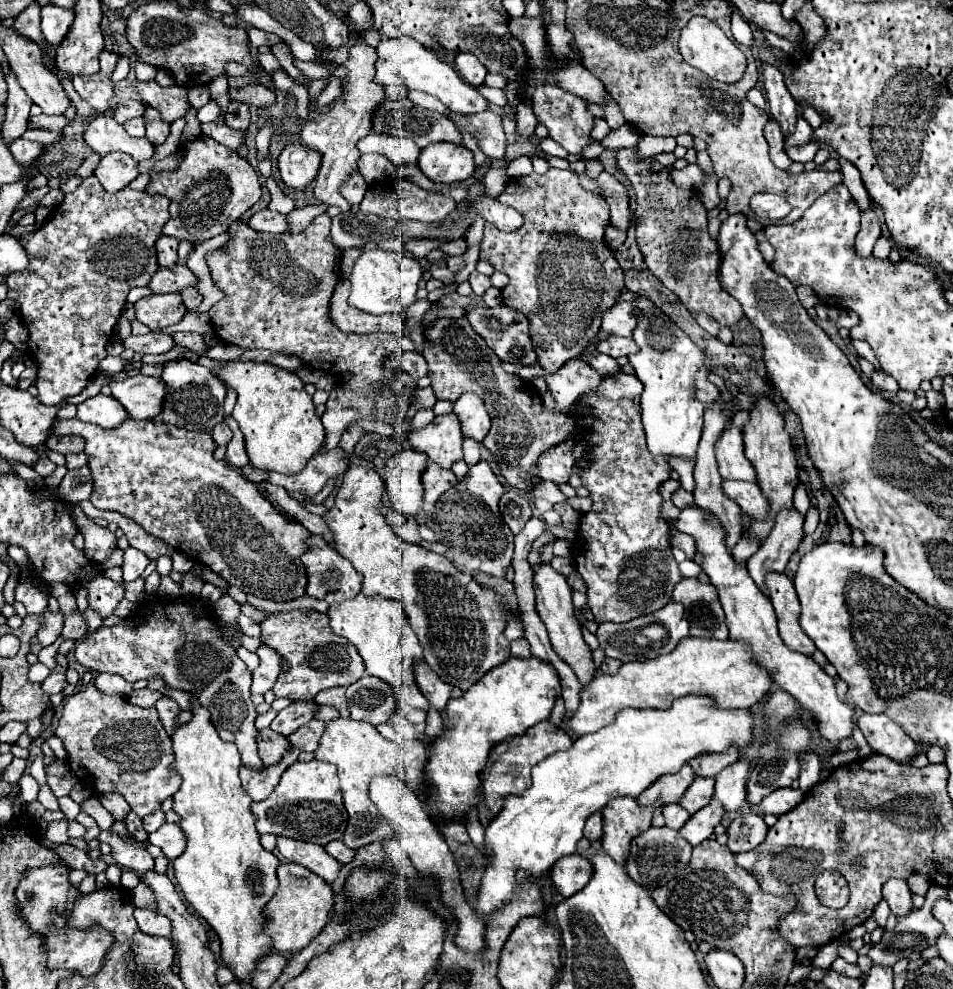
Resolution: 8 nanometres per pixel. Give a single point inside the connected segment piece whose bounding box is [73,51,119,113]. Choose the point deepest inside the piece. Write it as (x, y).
(97, 90)

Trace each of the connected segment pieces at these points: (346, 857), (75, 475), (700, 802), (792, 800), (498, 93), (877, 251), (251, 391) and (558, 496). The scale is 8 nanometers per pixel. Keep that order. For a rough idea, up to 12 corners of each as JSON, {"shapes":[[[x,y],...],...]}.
{"shapes":[[[341,839],[325,847],[339,863],[349,863],[355,851],[347,849]],[[91,469],[68,470],[59,496],[70,504],[89,500]],[[697,777],[679,803],[693,815],[713,797],[713,779]],[[777,789],[759,803],[763,815],[791,811],[805,793],[801,789]],[[479,87],[479,91],[491,103],[503,107],[507,97],[503,89]],[[881,235],[875,243],[873,255],[887,259],[893,241],[887,235]],[[227,361],[249,463],[299,473],[325,429],[295,373]],[[542,480],[532,491],[553,505],[567,499],[558,486]]]}

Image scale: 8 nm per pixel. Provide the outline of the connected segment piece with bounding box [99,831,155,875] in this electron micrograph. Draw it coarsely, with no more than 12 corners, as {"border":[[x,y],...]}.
{"border":[[111,831],[99,841],[111,845],[115,863],[139,875],[155,869],[143,847],[123,841]]}

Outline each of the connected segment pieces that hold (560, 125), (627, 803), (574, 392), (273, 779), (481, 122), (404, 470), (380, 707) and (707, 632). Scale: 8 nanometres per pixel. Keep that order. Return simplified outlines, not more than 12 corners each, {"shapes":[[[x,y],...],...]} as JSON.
{"shapes":[[[535,81],[533,111],[551,139],[585,163],[591,179],[603,171],[593,143],[587,99]],[[633,797],[603,813],[601,845],[619,865],[631,839],[651,827],[653,807]],[[581,359],[557,373],[519,367],[521,379],[543,377],[557,411],[567,411],[603,379]],[[289,747],[271,767],[241,765],[239,777],[253,801],[263,801],[301,751]],[[493,111],[455,115],[455,125],[479,139],[481,149],[505,155],[503,121]],[[403,447],[385,461],[385,491],[397,511],[423,509],[427,455]],[[369,675],[349,685],[351,719],[385,723],[397,709],[391,685]],[[681,579],[673,601],[685,605],[691,637],[729,637],[717,589]]]}

